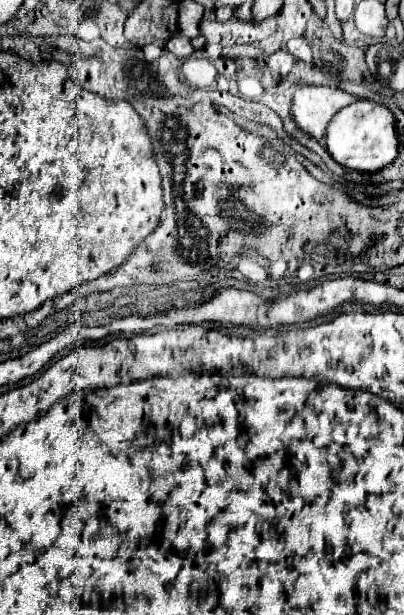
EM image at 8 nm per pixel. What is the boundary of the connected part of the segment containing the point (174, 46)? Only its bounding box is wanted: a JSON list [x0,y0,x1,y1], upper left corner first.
[166,35,192,59]

